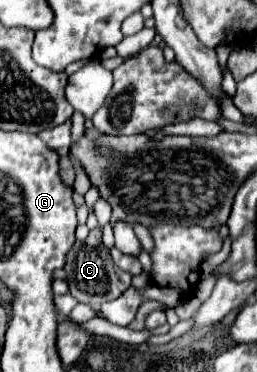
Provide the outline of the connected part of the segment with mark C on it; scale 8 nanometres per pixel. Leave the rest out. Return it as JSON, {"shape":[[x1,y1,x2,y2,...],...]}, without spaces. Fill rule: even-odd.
{"shape":[[99,222,99,226,89,232,89,236,87,236,85,242,75,242,73,250,67,254,67,264,65,264,67,284,69,284,71,296,77,302,89,304,93,308,99,308,101,304,119,298,131,286,131,276,127,272,121,272,113,264,109,250,101,242,101,226,103,224,105,222]]}

